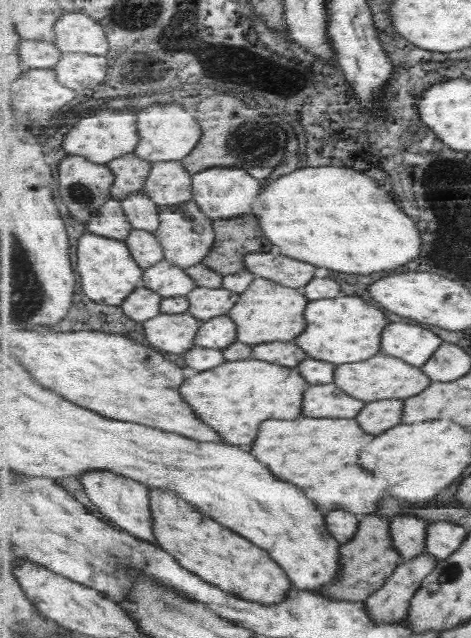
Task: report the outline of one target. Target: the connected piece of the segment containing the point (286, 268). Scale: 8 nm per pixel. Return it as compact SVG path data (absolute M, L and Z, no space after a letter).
M253 253L246 256L246 267L260 278L270 278L292 289L304 289L316 275L316 265L293 257L270 253Z

